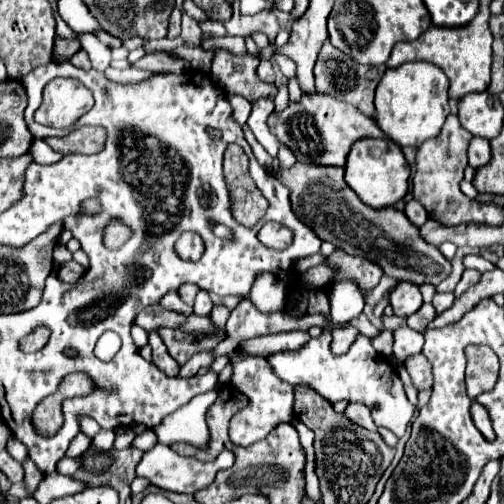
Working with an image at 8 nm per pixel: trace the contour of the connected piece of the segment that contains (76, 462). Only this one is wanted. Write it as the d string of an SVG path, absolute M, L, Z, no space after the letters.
M65 456L56 465L56 471L60 475L72 475L78 469L80 469L80 457L71 458Z

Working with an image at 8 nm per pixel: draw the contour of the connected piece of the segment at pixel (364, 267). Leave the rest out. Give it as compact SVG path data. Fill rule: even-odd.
M336 249L328 259L330 265L336 265L338 271L334 275L334 281L354 281L362 293L370 291L372 287L378 285L380 277L382 277L382 269L366 259L360 259L356 255L348 255L342 249Z

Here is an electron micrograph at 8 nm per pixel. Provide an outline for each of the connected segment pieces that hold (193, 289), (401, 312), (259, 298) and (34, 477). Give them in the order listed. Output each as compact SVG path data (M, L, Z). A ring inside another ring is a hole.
M184 283L180 289L180 299L184 301L184 303L188 303L188 305L192 305L194 303L194 297L196 297L196 293L200 291L194 283Z
M402 281L390 295L390 305L396 317L408 317L422 307L422 295L418 285Z
M262 273L258 275L252 293L250 293L250 301L260 309L260 311L280 311L286 307L286 285L276 279L276 275L272 273Z
M28 459L26 463L24 463L24 471L26 471L26 475L24 475L24 483L26 483L26 487L28 487L28 491L30 493L34 493L36 491L36 487L38 487L38 483L40 483L40 471L38 471L38 467Z

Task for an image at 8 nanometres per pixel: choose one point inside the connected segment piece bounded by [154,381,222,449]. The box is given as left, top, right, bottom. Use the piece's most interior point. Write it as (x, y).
(188, 425)

